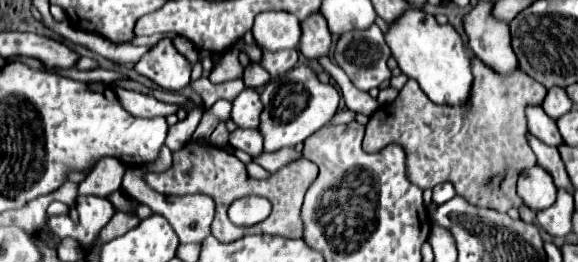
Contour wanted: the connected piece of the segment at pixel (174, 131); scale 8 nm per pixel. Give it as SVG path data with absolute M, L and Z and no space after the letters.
M200 103L200 105L194 107L192 111L188 111L186 121L180 121L180 123L168 127L168 135L166 135L164 145L170 147L172 151L176 151L176 149L180 149L180 147L184 145L186 139L192 139L192 133L196 131L196 127L198 127L198 123L200 123L202 109L204 109L204 103Z

